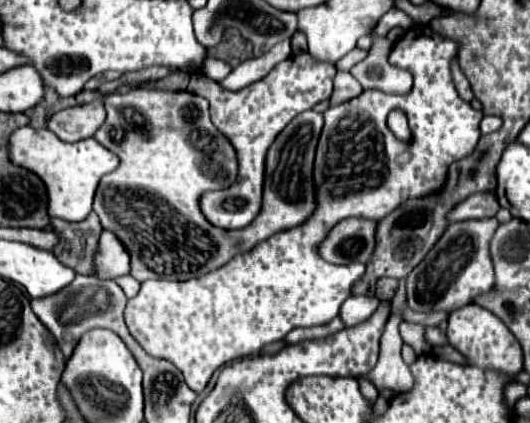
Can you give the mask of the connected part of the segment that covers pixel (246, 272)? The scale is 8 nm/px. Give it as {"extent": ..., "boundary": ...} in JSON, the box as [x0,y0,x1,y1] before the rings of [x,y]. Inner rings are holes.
{"extent":[125,24,483,394],"boundary":[[[415,24],[411,30],[407,30],[405,36],[395,42],[388,59],[389,62],[393,63],[397,68],[409,70],[409,72],[413,74],[413,88],[411,88],[409,94],[399,96],[399,94],[387,94],[387,92],[384,93],[377,89],[368,89],[363,90],[359,96],[355,96],[355,98],[351,98],[351,100],[347,100],[347,102],[343,102],[343,104],[337,104],[337,106],[331,106],[329,110],[325,110],[325,114],[323,114],[323,116],[325,116],[325,126],[323,126],[323,132],[321,132],[321,138],[319,138],[319,144],[317,144],[317,158],[315,158],[314,161],[313,179],[316,186],[317,207],[311,216],[311,220],[307,220],[307,222],[304,222],[303,226],[299,226],[299,228],[293,228],[291,232],[281,232],[281,234],[275,234],[275,236],[267,238],[263,244],[257,244],[253,250],[235,256],[235,258],[233,258],[229,264],[225,264],[223,268],[219,268],[219,270],[215,270],[215,272],[209,272],[207,276],[201,276],[201,278],[197,278],[197,280],[147,280],[143,282],[143,284],[141,284],[141,292],[139,292],[135,298],[131,298],[131,300],[127,302],[127,308],[125,308],[125,322],[127,322],[127,328],[129,328],[131,336],[133,336],[151,356],[165,358],[165,360],[169,360],[171,364],[175,364],[175,366],[183,372],[185,382],[189,384],[189,388],[199,394],[199,392],[203,392],[203,388],[207,386],[207,382],[209,382],[209,378],[213,376],[213,372],[215,372],[217,368],[221,368],[223,364],[227,364],[227,362],[231,362],[231,360],[237,360],[237,358],[259,356],[261,350],[263,350],[263,346],[267,346],[267,344],[271,344],[271,342],[277,342],[277,340],[283,340],[291,330],[295,330],[295,328],[323,326],[323,324],[331,322],[335,316],[339,316],[341,304],[351,296],[353,284],[363,278],[365,266],[363,266],[363,264],[329,264],[329,262],[321,258],[319,246],[321,246],[321,242],[327,238],[329,231],[338,222],[345,220],[345,218],[351,218],[351,216],[381,220],[383,216],[387,216],[389,212],[393,212],[393,208],[399,206],[399,204],[403,204],[405,200],[409,200],[409,198],[413,198],[413,196],[427,196],[427,192],[435,192],[435,188],[439,188],[439,184],[443,184],[443,176],[447,176],[449,164],[455,162],[455,160],[459,160],[459,158],[463,158],[463,156],[467,156],[467,152],[471,152],[471,148],[475,148],[475,144],[477,144],[477,140],[479,140],[479,136],[481,136],[481,134],[479,134],[479,122],[481,122],[481,118],[483,118],[483,112],[475,110],[469,102],[461,100],[459,94],[457,94],[457,90],[455,90],[455,84],[453,84],[451,62],[453,62],[453,58],[457,58],[457,54],[459,54],[459,42],[457,42],[457,40],[451,40],[451,38],[447,38],[447,36],[443,36],[443,34],[433,32],[427,24]],[[392,110],[403,110],[403,112],[407,114],[409,128],[411,128],[411,134],[413,134],[413,138],[411,138],[409,144],[399,142],[399,140],[391,134],[391,130],[389,130],[387,126],[387,117]],[[362,116],[369,118],[367,124],[361,122],[361,120],[365,120],[365,118],[359,118]],[[377,132],[379,132],[379,136],[383,136],[383,154],[379,154],[379,160],[367,162],[369,156],[371,156],[371,150],[377,150]],[[367,164],[379,164],[379,166],[377,166],[377,170],[367,170]]]}

